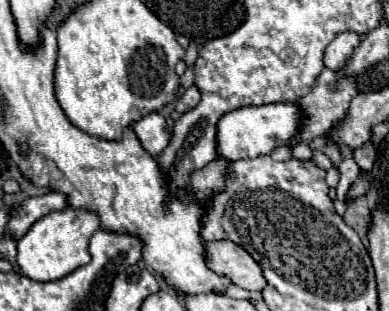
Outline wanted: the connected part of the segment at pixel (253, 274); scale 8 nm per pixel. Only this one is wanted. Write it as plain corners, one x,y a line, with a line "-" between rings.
210,241
206,243
206,261
208,267
220,275
228,275
234,285
260,293
266,287
260,265
232,241

